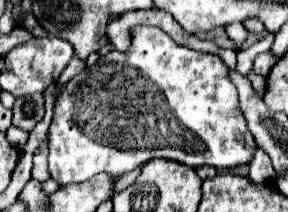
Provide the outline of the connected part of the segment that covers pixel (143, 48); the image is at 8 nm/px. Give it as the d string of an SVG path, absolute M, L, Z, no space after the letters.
M136 26L132 44L124 54L114 50L100 56L92 68L86 68L64 86L54 106L48 148L50 174L60 186L86 182L100 172L122 176L154 158L176 160L190 168L214 166L216 170L230 170L250 164L256 152L254 136L238 106L236 88L228 78L228 66L216 54L178 46L156 26Z

